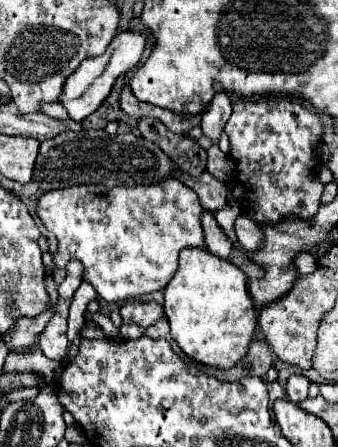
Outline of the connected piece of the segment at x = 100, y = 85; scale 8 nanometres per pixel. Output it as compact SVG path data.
M134 29L122 31L110 43L110 47L116 47L112 53L84 59L78 65L78 69L74 71L74 75L70 75L66 79L66 83L62 87L62 95L60 95L60 105L68 111L70 119L74 119L76 123L80 123L82 119L86 119L90 113L94 113L100 107L100 103L112 91L112 85L118 79L118 75L130 71L140 61L142 53L144 53L144 47L146 47L146 39L148 39L148 35L144 31L134 31Z

